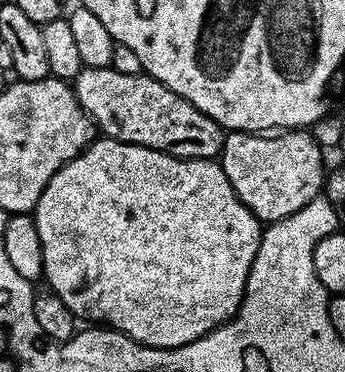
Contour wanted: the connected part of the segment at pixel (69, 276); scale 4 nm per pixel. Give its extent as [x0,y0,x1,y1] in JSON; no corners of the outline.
[32,136,263,349]

